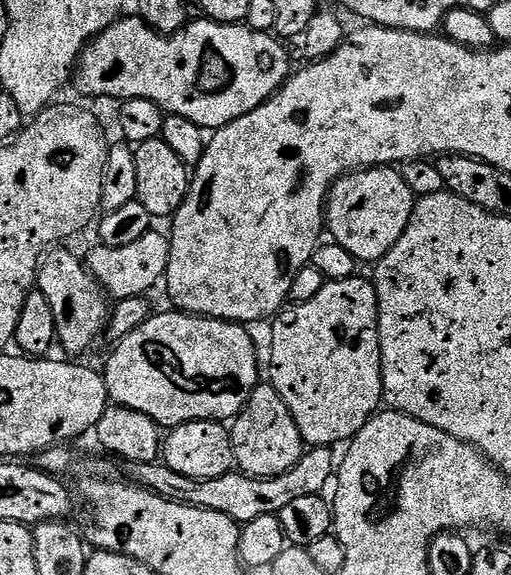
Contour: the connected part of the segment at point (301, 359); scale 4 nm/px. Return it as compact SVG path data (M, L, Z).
M362 276L337 280L336 282L324 281L321 292L317 292L317 296L313 296L313 300L288 305L279 311L270 326L271 378L269 378L269 384L281 396L281 400L285 400L289 412L293 412L304 443L311 448L317 446L335 448L338 447L338 442L343 442L342 444L350 443L355 434L361 432L361 428L365 428L367 421L377 413L383 402L383 361L381 360L381 348L379 347L379 301L374 285L368 279L366 282Z

